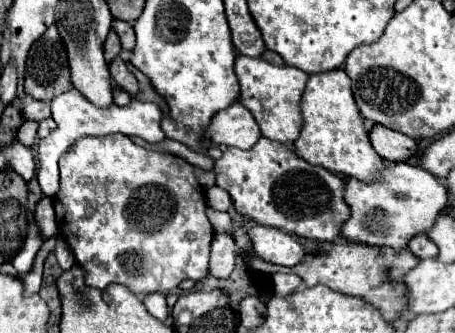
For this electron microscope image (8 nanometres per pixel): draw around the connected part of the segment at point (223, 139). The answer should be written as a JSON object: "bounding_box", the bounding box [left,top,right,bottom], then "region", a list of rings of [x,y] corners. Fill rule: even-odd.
{"bounding_box":[205,101,261,149],"region":[[[235,101],[227,109],[213,115],[209,127],[205,129],[205,137],[215,145],[223,143],[239,149],[251,149],[261,137],[261,131],[253,115],[239,101]]]}

